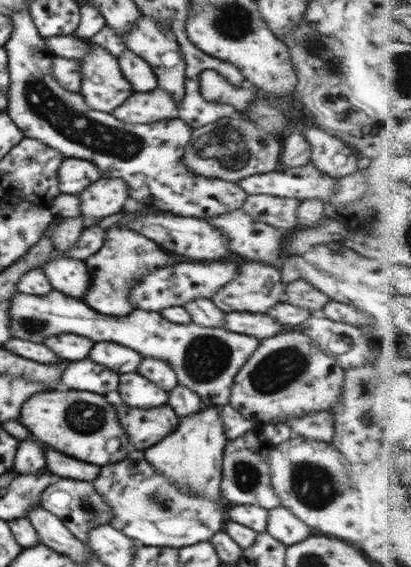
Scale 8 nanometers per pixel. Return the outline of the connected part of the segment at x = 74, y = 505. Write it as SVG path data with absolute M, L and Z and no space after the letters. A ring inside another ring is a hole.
M55 479L40 495L38 506L61 519L71 534L86 545L88 545L88 532L92 528L102 524L110 525L110 521L114 519L113 508L109 506L107 500L96 491L92 482L84 480Z

